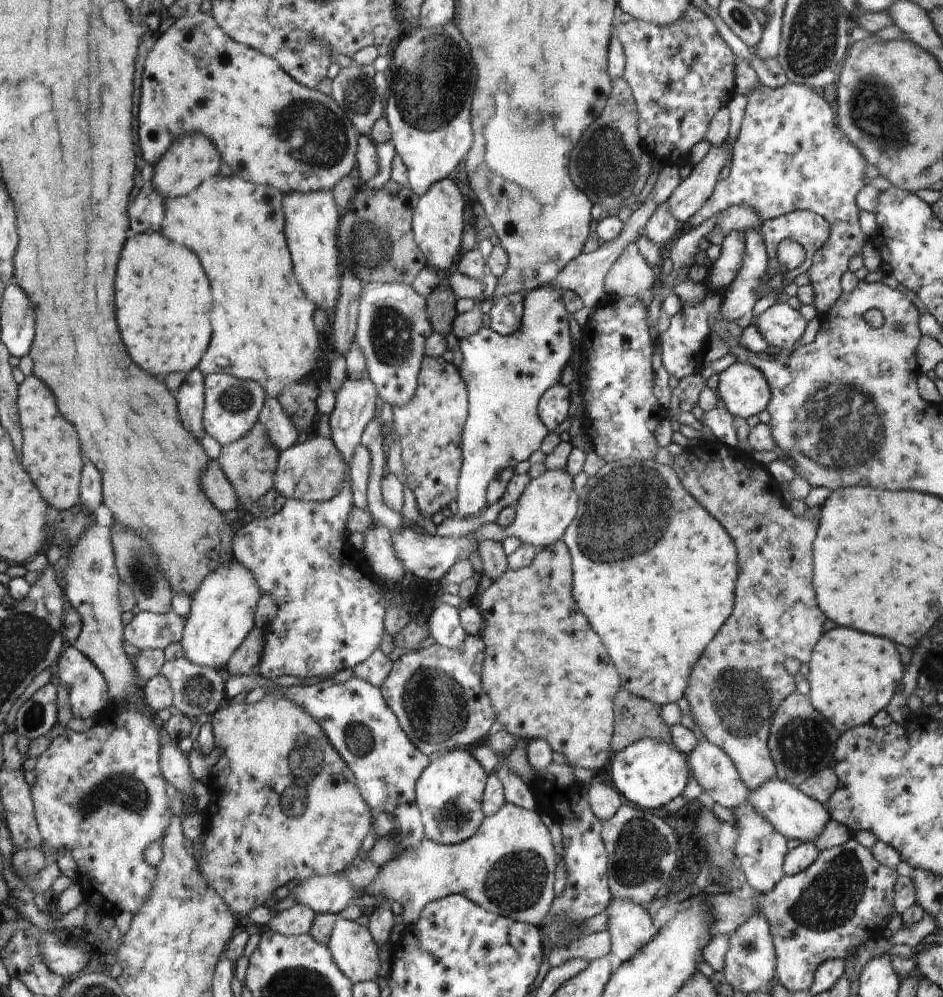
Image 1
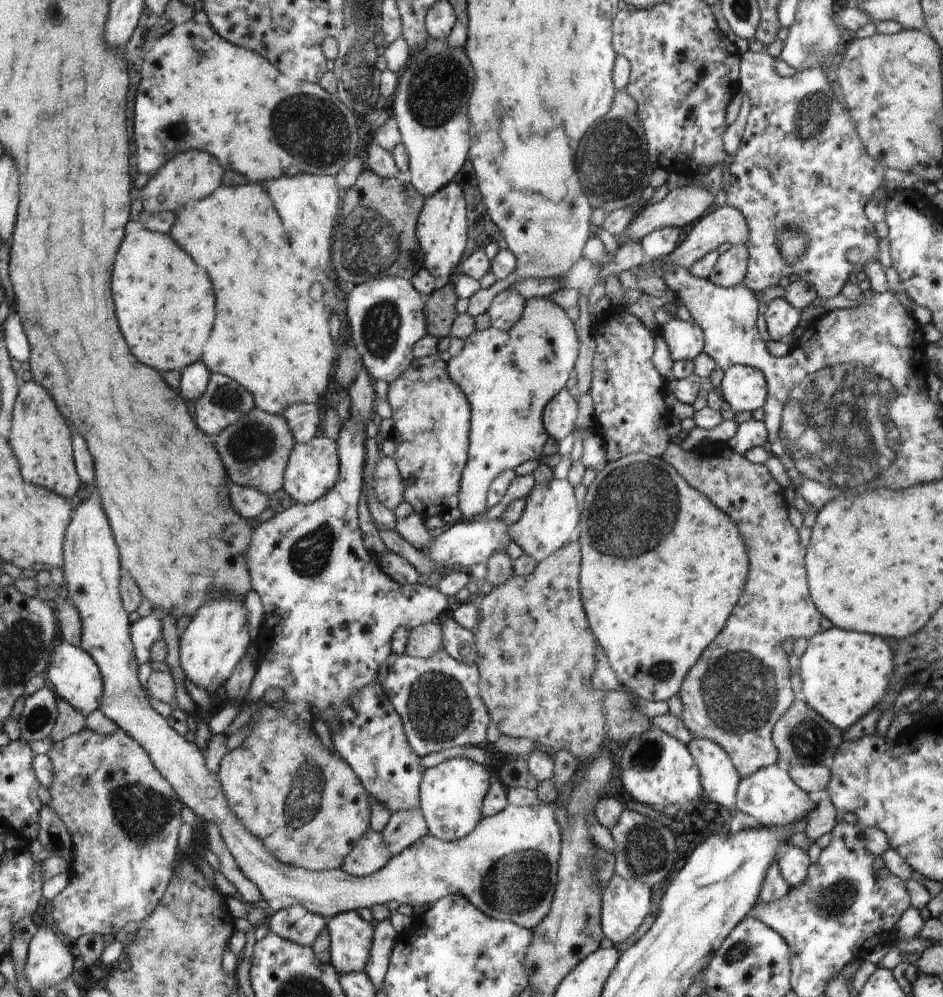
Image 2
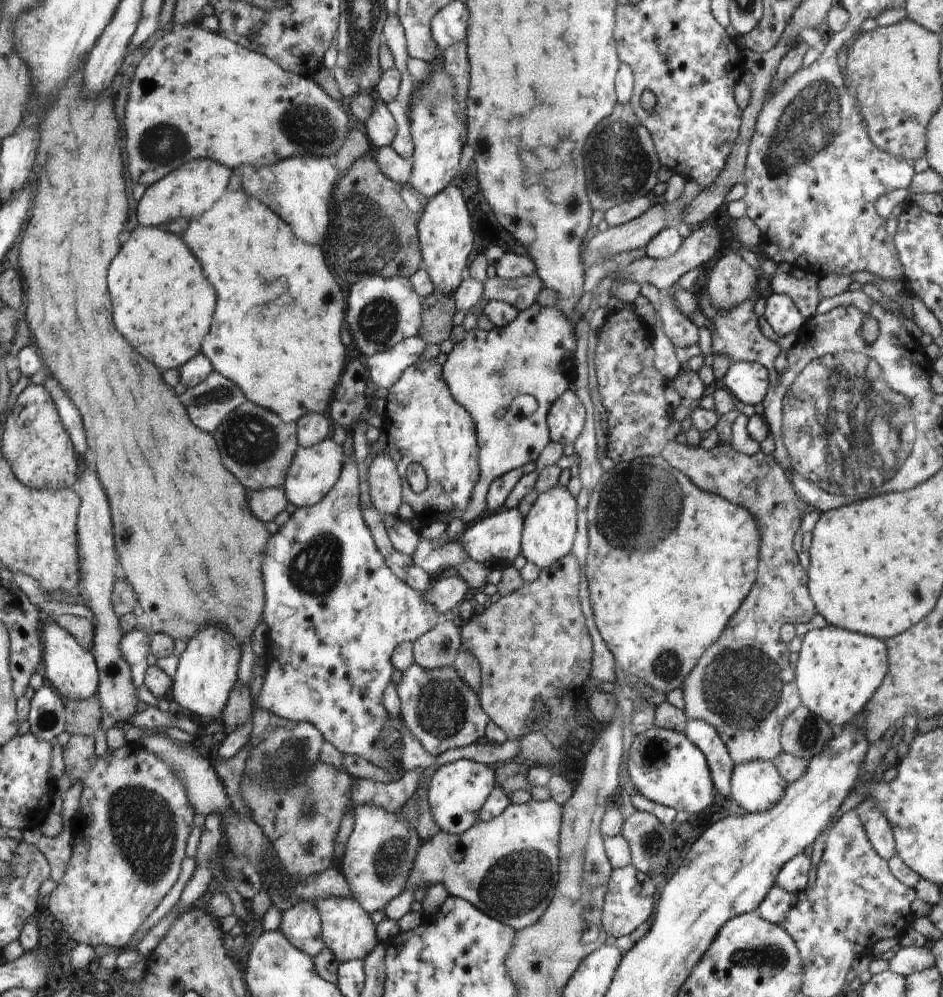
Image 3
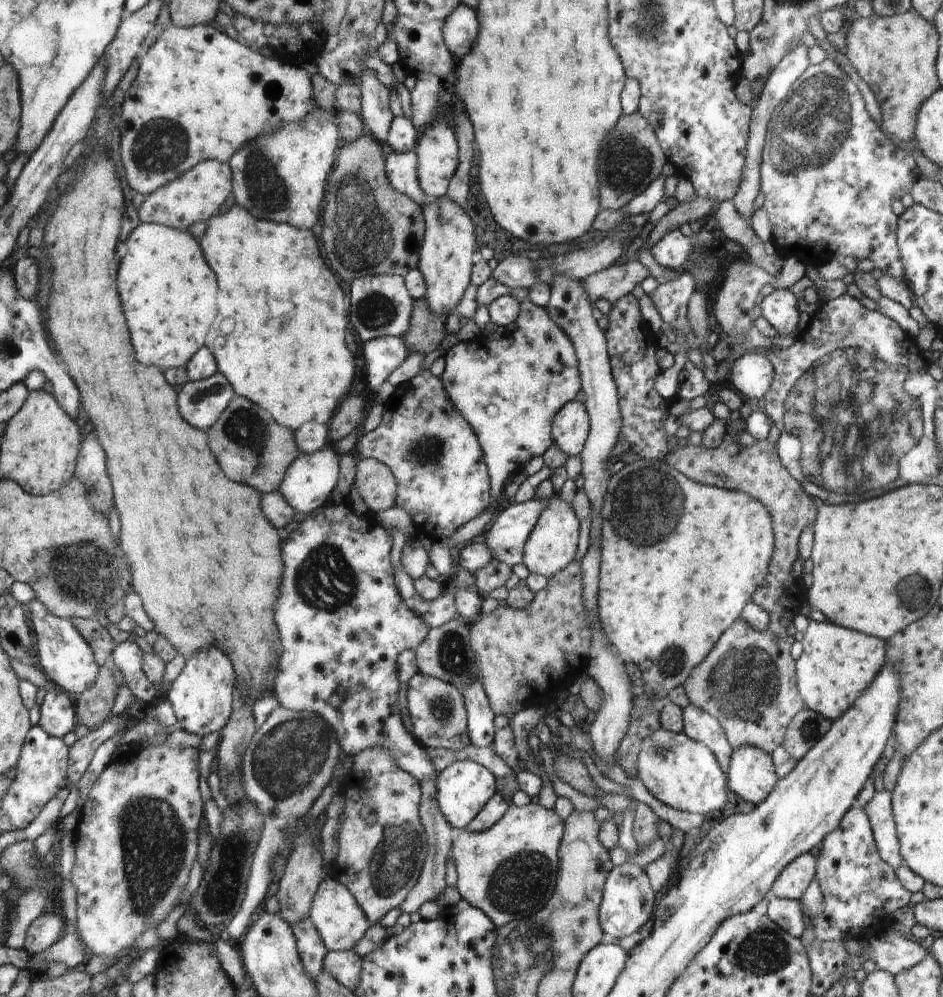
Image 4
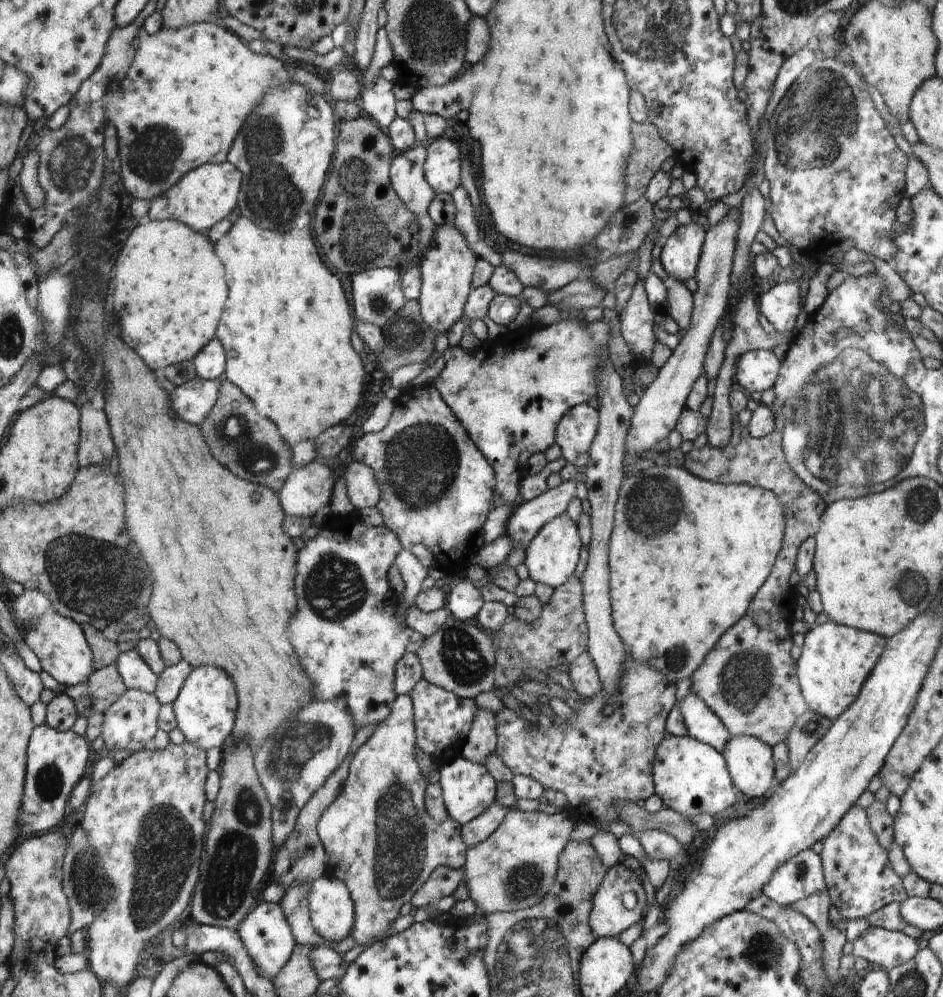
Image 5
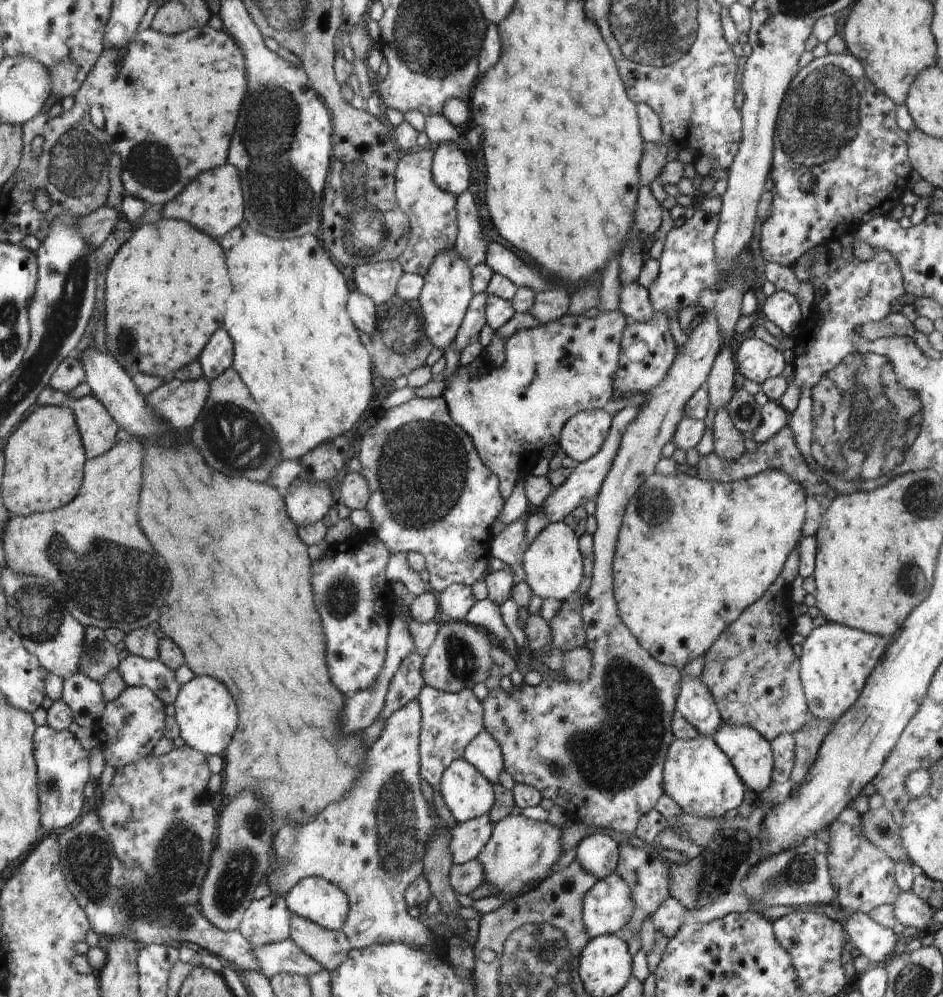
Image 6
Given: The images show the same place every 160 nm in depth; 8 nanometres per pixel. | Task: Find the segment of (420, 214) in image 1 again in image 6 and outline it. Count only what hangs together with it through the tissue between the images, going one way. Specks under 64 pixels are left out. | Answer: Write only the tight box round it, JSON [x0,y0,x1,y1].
[419,248,472,350]

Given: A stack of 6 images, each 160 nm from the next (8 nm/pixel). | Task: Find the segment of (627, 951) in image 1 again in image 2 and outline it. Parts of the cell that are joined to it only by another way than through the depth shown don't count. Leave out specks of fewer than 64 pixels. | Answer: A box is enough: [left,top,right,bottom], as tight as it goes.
[602,874,650,944]

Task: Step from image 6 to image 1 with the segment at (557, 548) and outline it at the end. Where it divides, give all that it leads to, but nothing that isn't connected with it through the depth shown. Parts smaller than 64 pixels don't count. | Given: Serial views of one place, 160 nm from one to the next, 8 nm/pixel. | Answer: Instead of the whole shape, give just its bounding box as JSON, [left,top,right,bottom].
[476,469,579,549]

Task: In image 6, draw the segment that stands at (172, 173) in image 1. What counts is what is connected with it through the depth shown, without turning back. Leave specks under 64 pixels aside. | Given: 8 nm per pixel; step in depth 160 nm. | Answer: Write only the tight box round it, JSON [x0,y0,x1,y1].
[161,162,243,239]

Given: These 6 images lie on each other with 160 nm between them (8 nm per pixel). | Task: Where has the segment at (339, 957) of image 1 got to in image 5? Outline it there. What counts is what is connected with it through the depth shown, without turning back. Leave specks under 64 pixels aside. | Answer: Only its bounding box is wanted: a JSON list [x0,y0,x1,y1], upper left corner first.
[308,873,355,942]

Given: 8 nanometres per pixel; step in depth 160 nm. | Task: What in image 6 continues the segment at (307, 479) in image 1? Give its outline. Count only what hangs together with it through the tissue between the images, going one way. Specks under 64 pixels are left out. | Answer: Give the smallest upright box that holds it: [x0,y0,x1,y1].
[284,479,332,526]

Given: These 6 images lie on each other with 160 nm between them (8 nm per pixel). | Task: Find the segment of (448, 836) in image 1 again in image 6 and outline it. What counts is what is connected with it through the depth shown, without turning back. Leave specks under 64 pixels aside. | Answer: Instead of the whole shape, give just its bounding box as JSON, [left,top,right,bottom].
[440,759,495,823]

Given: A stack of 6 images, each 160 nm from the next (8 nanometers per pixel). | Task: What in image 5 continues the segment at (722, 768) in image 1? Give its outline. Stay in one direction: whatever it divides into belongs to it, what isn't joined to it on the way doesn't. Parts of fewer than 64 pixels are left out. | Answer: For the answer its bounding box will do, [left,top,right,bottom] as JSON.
[678,692,731,752]

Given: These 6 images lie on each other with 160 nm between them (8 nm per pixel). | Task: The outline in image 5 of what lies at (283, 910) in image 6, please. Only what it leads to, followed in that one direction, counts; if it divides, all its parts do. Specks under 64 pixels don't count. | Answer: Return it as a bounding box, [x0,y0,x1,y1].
[237,901,298,981]

